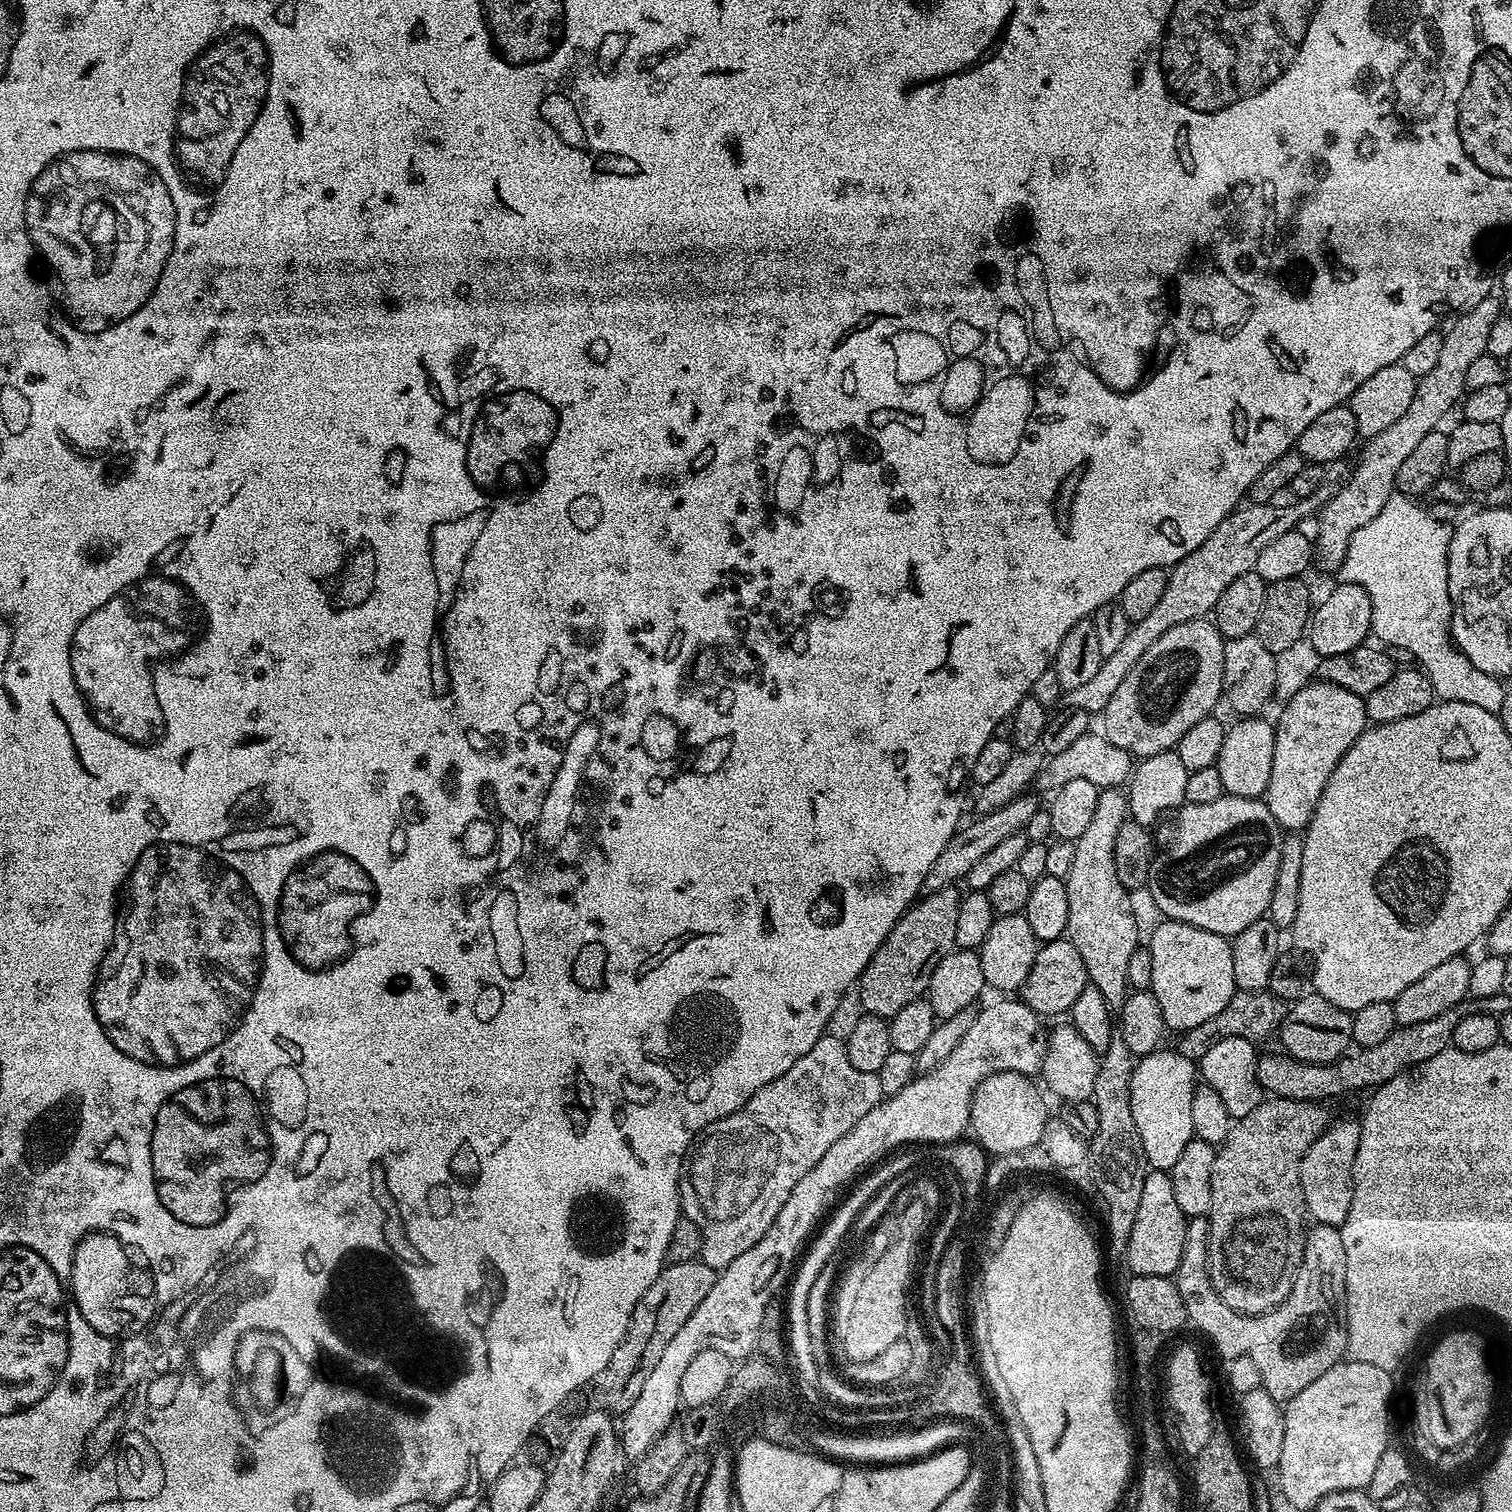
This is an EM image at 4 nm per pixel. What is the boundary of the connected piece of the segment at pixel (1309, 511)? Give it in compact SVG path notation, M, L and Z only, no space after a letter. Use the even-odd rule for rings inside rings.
M1332 478L1326 479L1314 494L1297 499L1294 506L1274 507L1271 503L1250 502L1241 505L1228 515L1222 523L1215 527L1214 533L1206 538L1202 546L1198 546L1197 550L1192 551L1186 558L1172 566L1165 593L1154 606L1153 612L1146 614L1144 618L1135 621L1129 627L1121 645L1114 650L1113 654L1103 657L1103 662L1094 678L1081 685L1080 688L1063 693L1063 705L1067 708L1086 710L1089 714L1103 712L1118 685L1126 678L1126 674L1164 632L1180 623L1207 617L1215 609L1223 590L1226 590L1226 587L1242 574L1255 569L1258 555L1270 542L1299 527L1302 520L1310 516L1315 517L1319 513L1328 501L1328 497L1338 487L1337 481L1332 480Z

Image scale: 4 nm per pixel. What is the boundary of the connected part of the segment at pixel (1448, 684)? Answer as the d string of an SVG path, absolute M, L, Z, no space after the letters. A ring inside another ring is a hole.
M1394 494L1386 506L1382 506L1382 514L1378 514L1378 518L1366 522L1362 530L1355 530L1346 556L1338 567L1339 579L1346 584L1361 584L1366 594L1370 594L1371 635L1377 636L1381 640L1377 641L1389 649L1401 648L1409 652L1441 701L1466 702L1470 706L1482 706L1482 710L1499 714L1505 685L1495 676L1482 674L1482 670L1473 666L1452 639L1452 607L1448 593L1448 547L1452 528L1445 521L1434 519L1427 507L1419 508L1416 504L1419 503L1413 497Z

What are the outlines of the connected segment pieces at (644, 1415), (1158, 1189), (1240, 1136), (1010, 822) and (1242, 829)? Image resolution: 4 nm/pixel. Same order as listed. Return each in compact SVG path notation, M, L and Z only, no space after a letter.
M996 998L993 1004L988 1004L979 1009L977 1014L977 1020L974 1022L974 1026L967 1031L966 1036L958 1042L958 1046L954 1047L954 1052L950 1054L945 1061L942 1061L936 1069L932 1069L929 1072L917 1075L909 1082L906 1087L901 1090L898 1094L889 1096L881 1099L878 1106L874 1106L874 1110L870 1110L870 1114L866 1114L866 1118L862 1118L857 1122L854 1127L849 1130L846 1135L842 1138L838 1138L838 1142L834 1142L834 1146L830 1146L830 1150L826 1150L826 1154L822 1158L822 1162L818 1162L818 1166L814 1166L811 1170L806 1172L805 1177L794 1186L794 1190L790 1192L790 1197L782 1206L782 1210L778 1212L778 1217L772 1223L770 1230L762 1239L759 1240L756 1245L750 1250L746 1250L746 1254L738 1254L738 1258L734 1258L734 1262L730 1262L730 1266L719 1269L714 1286L710 1286L710 1294L706 1294L706 1298L702 1298L702 1302L698 1306L698 1310L694 1310L694 1314L690 1314L690 1318L686 1318L685 1325L682 1326L682 1330L678 1330L678 1334L674 1334L674 1338L670 1340L669 1345L666 1346L666 1351L662 1354L662 1358L658 1358L658 1366L654 1366L654 1371L651 1372L650 1378L646 1378L646 1383L642 1385L642 1394L638 1394L638 1398L634 1398L634 1406L630 1406L628 1412L623 1413L622 1416L622 1433L621 1433L621 1447L625 1457L633 1456L633 1458L639 1458L647 1454L650 1449L655 1446L658 1442L658 1438L664 1432L668 1431L669 1428L673 1427L674 1421L672 1420L676 1416L676 1411L681 1411L682 1401L680 1399L680 1387L682 1386L682 1374L686 1371L686 1366L690 1366L692 1359L698 1355L702 1350L722 1350L722 1354L731 1356L733 1358L747 1358L757 1351L757 1344L762 1339L762 1336L758 1333L757 1327L761 1325L760 1318L761 1312L763 1312L763 1303L768 1300L768 1296L773 1294L776 1290L776 1285L781 1284L781 1280L784 1278L784 1274L788 1268L788 1261L797 1258L794 1254L797 1246L802 1248L805 1247L806 1241L810 1238L808 1235L808 1228L816 1230L819 1224L831 1213L831 1210L835 1207L835 1204L839 1201L839 1198L843 1195L846 1187L849 1187L858 1176L861 1171L860 1163L868 1164L864 1166L872 1166L877 1162L883 1161L889 1154L895 1153L901 1146L916 1146L919 1140L925 1140L928 1146L935 1146L939 1144L946 1144L949 1141L959 1141L961 1137L967 1133L970 1128L970 1121L972 1119L972 1099L976 1093L976 1087L985 1080L988 1076L993 1076L999 1072L1017 1072L1023 1076L1035 1077L1037 1073L1044 1067L1044 1054L1046 1051L1046 1044L1040 1036L1040 1024L1042 1024L1041 1017L1037 1016L1034 1010L1030 1010L1030 1006L1026 1006L1023 1000L1019 998Z
M1164 1170L1149 1171L1146 1182L1142 1182L1142 1199L1138 1202L1138 1215L1134 1217L1134 1230L1128 1239L1128 1272L1133 1276L1172 1276L1182 1262L1182 1250L1186 1242L1188 1220L1178 1208L1174 1198L1171 1175Z
M1264 1098L1261 1099L1260 1105L1254 1110L1250 1110L1250 1114L1246 1114L1246 1118L1235 1121L1232 1125L1232 1129L1226 1134L1226 1138L1220 1143L1216 1150L1216 1157L1214 1158L1214 1174L1210 1178L1210 1206L1212 1209L1208 1211L1208 1277L1210 1282L1214 1286L1214 1290L1218 1294L1218 1298L1222 1298L1222 1302L1226 1302L1226 1306L1230 1306L1235 1312L1241 1312L1243 1316L1260 1316L1264 1312L1274 1312L1277 1306L1283 1302L1283 1300L1290 1294L1292 1289L1292 1283L1296 1281L1296 1272L1300 1268L1300 1264L1304 1261L1304 1238L1306 1235L1306 1209L1304 1207L1304 1195L1302 1194L1302 1182L1300 1181L1300 1163L1302 1158L1306 1154L1306 1150L1310 1150L1310 1146L1314 1146L1314 1142L1319 1138L1324 1132L1325 1128L1328 1127L1330 1123L1330 1115L1324 1109L1325 1105L1323 1103L1317 1102L1312 1103L1310 1101L1296 1101L1290 1099L1277 1099L1277 1098Z
M1021 794L1011 800L1005 808L995 808L993 812L977 815L975 817L977 820L969 828L964 826L957 830L950 838L950 842L946 842L946 850L942 850L942 854L938 854L938 862L934 862L930 874L926 874L923 891L925 893L937 892L943 888L953 887L957 882L968 877L970 870L974 870L977 862L986 858L986 854L990 854L990 850L994 850L994 846L998 846L998 842L1010 838L1010 834L1025 831L1030 818L1034 818L1034 814L1038 810L1035 798L1030 795L1032 794Z
M1222 795L1214 798L1214 802L1202 802L1201 804L1184 804L1179 809L1180 817L1176 820L1176 829L1172 832L1172 845L1165 852L1157 851L1152 858L1152 865L1148 871L1148 883L1146 892L1152 895L1152 900L1156 903L1156 908L1161 913L1161 917L1178 922L1186 922L1190 926L1198 926L1202 930L1210 930L1210 934L1218 934L1225 938L1235 938L1246 926L1254 922L1265 919L1268 907L1270 906L1270 894L1274 894L1274 881L1278 879L1278 858L1282 858L1282 842L1284 836L1280 823L1270 814L1270 810L1265 806L1263 799L1251 796L1242 798L1241 796Z

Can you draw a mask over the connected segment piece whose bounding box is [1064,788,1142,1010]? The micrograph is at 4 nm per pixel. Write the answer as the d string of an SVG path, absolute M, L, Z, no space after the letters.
M1120 788L1103 789L1087 829L1074 842L1074 863L1064 880L1066 898L1070 898L1067 939L1082 954L1089 985L1102 990L1108 1007L1113 1010L1124 1005L1124 997L1130 991L1126 966L1134 950L1142 944L1129 889L1122 886L1114 866L1114 842L1129 816L1127 795Z

